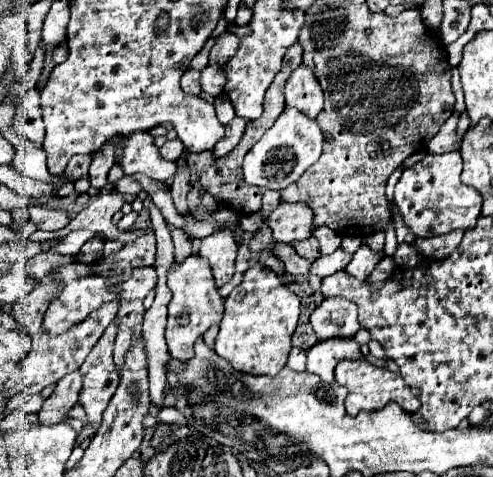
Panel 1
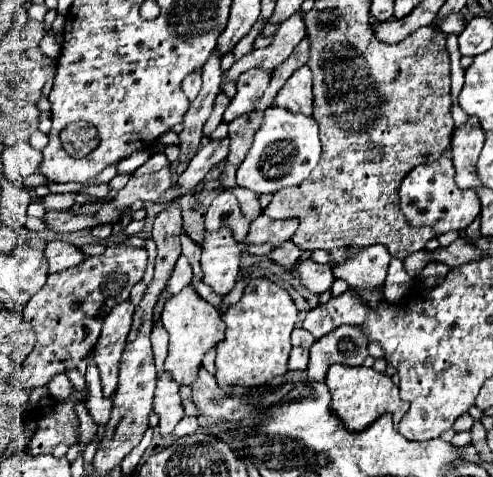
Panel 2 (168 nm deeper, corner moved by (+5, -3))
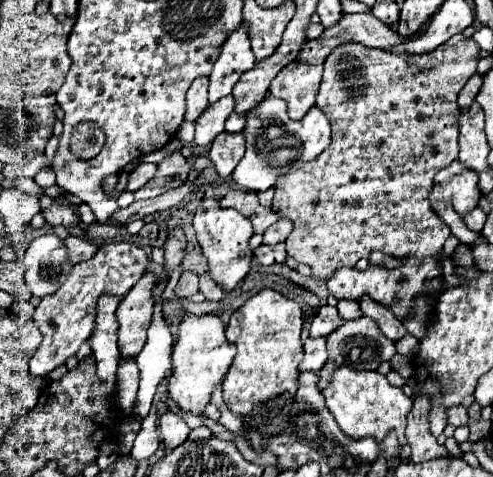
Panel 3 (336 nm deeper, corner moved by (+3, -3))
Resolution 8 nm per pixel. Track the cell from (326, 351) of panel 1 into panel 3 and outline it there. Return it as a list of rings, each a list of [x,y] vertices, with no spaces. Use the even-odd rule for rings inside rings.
[[[366,316],[344,322],[340,328],[336,328],[326,338],[326,350],[328,350],[328,362],[318,372],[318,388],[324,388],[324,384],[328,384],[328,376],[332,374],[332,368],[338,368],[340,364],[348,364],[348,368],[352,370],[376,370],[380,362],[388,362],[396,354],[394,342],[388,340],[380,332],[380,328],[376,328],[376,322],[368,320]]]

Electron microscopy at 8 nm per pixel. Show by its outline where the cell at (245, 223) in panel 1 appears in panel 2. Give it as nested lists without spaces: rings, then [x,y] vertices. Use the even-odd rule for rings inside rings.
[[[260,214],[246,236],[246,244],[272,244],[278,246],[292,238],[298,228],[298,220],[272,220],[266,214]]]

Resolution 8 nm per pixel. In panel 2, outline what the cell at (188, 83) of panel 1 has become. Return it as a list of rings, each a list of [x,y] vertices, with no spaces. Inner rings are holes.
[[[192,72],[190,76],[186,76],[186,80],[184,80],[184,84],[182,84],[182,90],[184,90],[184,94],[188,96],[188,100],[190,100],[190,102],[198,96],[200,86],[202,86],[200,72]]]

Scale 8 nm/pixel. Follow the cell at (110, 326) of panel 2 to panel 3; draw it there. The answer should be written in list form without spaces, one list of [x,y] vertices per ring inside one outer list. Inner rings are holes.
[[[154,274],[142,276],[118,304],[116,320],[118,320],[118,348],[122,360],[134,358],[146,342],[146,330],[150,326],[154,310],[152,288],[156,282],[158,278]]]

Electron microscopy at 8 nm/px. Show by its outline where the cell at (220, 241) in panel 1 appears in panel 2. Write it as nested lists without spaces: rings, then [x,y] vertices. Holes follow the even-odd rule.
[[[220,228],[216,232],[206,232],[202,242],[202,272],[204,282],[220,296],[226,296],[240,272],[240,244],[234,240],[230,228]]]

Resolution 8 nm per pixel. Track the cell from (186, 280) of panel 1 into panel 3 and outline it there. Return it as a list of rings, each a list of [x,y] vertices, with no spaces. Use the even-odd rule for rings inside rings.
[[[184,312],[180,316],[178,336],[172,350],[172,374],[168,376],[170,398],[192,414],[204,412],[204,406],[210,400],[214,384],[222,382],[224,372],[230,368],[232,356],[236,354],[234,344],[228,344],[224,336],[224,324],[216,314],[192,314]]]

